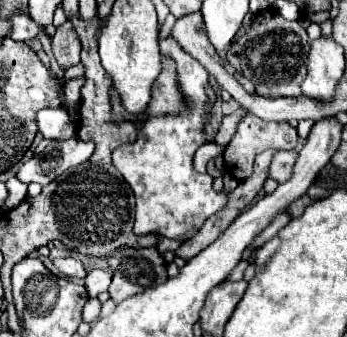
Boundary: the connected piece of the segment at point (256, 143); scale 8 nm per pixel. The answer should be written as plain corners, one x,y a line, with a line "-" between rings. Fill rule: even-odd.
248,113
234,139
230,141
230,145
224,149
224,163
226,163
226,173
230,173
234,179
238,181
244,181
246,177
252,175
252,165
254,165
254,157
266,149
276,149
276,151
292,151
296,149
296,143
298,143
298,133
294,127
290,127
288,123
268,123
268,121
262,121
260,117
254,117
252,113

